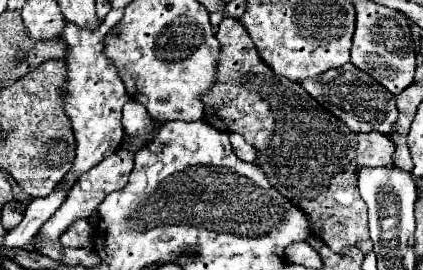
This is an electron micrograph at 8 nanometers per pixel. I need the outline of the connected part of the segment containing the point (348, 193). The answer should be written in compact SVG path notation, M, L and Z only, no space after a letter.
M225 16L221 26L217 28L217 40L221 44L221 60L219 60L219 76L217 84L203 96L205 100L205 120L223 132L239 132L251 146L257 148L257 162L261 170L269 176L271 184L287 196L295 206L307 212L313 224L313 236L325 240L325 244L337 252L345 254L351 248L359 248L363 254L373 250L373 242L369 240L367 228L367 212L365 202L357 192L357 174L365 166L385 166L393 168L395 144L381 132L355 134L337 120L329 110L325 110L303 86L277 76L259 56L253 40L249 38L241 20Z

